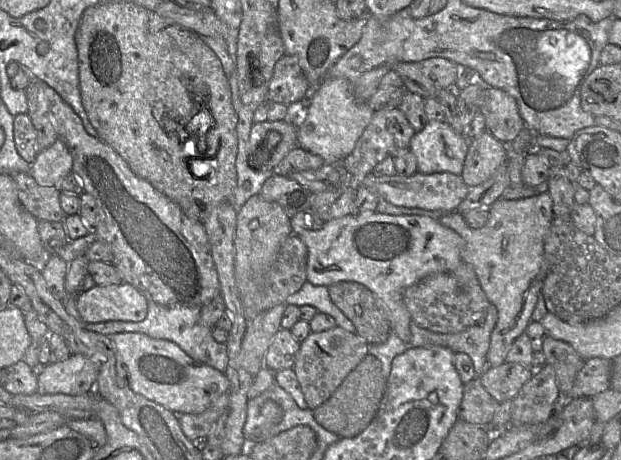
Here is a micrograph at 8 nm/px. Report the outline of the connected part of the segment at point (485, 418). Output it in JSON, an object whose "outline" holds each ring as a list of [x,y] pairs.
{"outline":[[[477,377],[464,385],[459,419],[488,428],[498,406],[499,402],[484,388],[480,377]]]}

